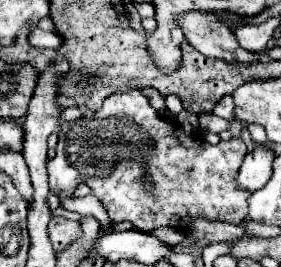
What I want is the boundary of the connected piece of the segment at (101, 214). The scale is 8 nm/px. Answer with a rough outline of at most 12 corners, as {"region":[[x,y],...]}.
{"region":[[93,194],[63,200],[61,206],[79,216],[95,216],[103,230],[113,226],[107,210]]}

